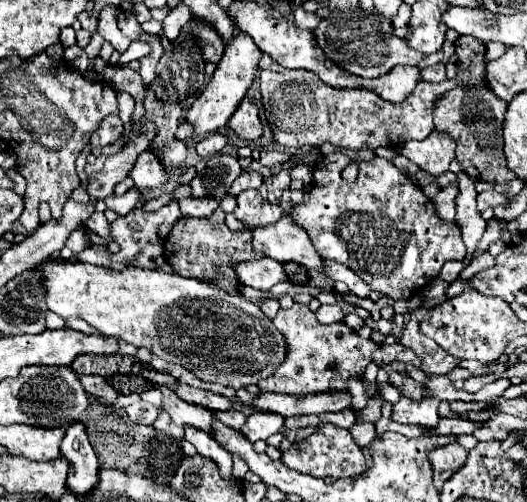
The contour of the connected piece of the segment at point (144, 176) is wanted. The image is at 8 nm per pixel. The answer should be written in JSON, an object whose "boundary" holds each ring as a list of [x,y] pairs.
{"boundary":[[[145,151],[137,157],[129,177],[135,181],[137,187],[149,187],[149,189],[163,187],[169,181],[167,171],[151,151]]]}

